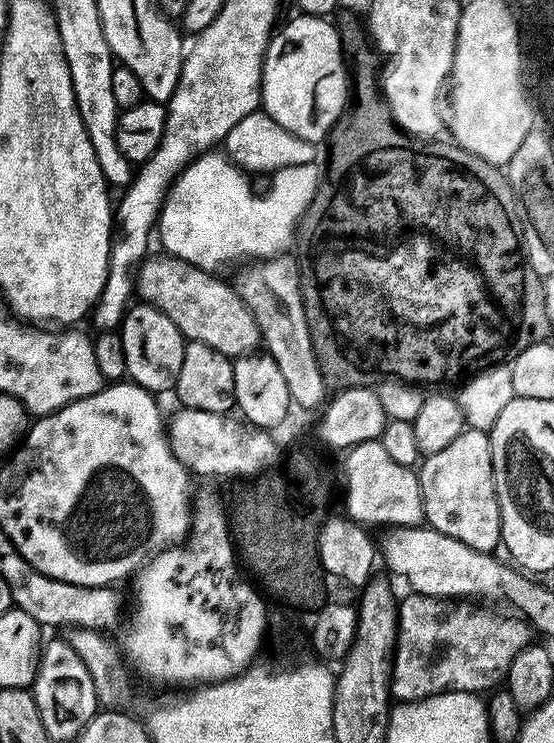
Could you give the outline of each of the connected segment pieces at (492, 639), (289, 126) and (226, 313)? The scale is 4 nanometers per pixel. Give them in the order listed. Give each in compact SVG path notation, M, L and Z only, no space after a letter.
M408 594L398 604L398 627L396 646L392 661L392 686L390 696L393 701L424 700L427 696L437 696L443 692L487 693L505 679L508 668L520 651L533 643L534 628L523 615L503 616L488 608L479 608L468 598L441 598Z
M296 14L296 17L284 29L282 28L269 39L268 52L264 56L263 111L298 138L313 142L323 141L328 133L335 128L336 121L344 115L346 105L350 100L350 72L346 64L344 68L345 49L341 47L335 23L328 18Z
M149 255L139 265L134 276L134 288L143 303L150 304L162 314L166 314L166 318L170 318L170 322L174 322L174 326L178 326L185 341L197 340L229 358L239 358L255 349L252 348L255 344L261 343L262 333L256 320L252 317L252 311L245 306L240 295L236 293L235 287L229 281L227 284L226 281L219 280L211 271L196 268L193 264L186 263L185 260L177 260L175 256L159 255Z

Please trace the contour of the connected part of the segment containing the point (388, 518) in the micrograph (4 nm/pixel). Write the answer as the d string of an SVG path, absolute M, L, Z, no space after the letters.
M379 440L357 444L347 456L352 463L351 519L364 526L420 526L425 523L420 478L412 468L394 462L394 458L386 454Z

